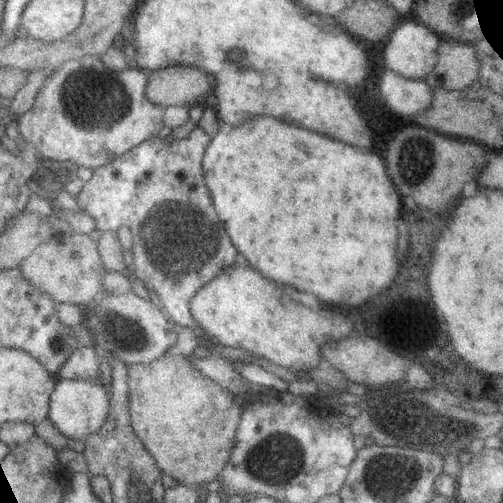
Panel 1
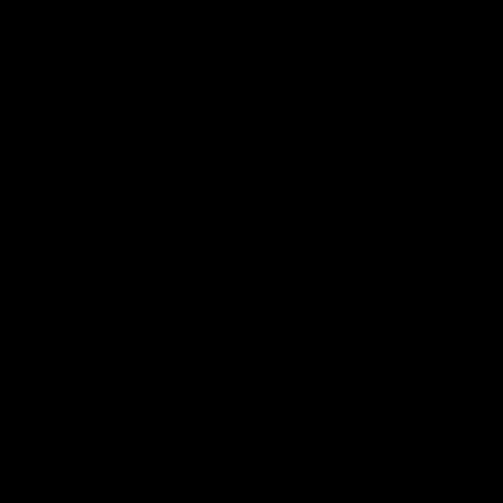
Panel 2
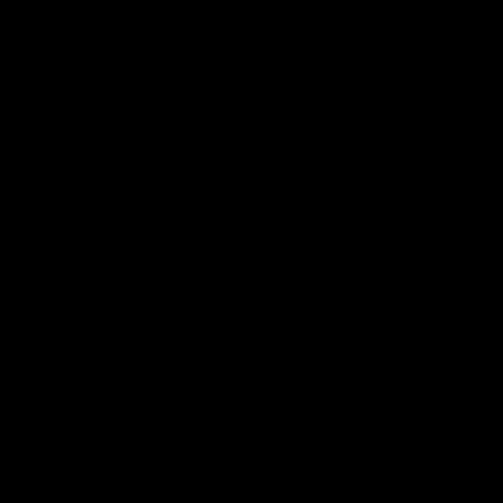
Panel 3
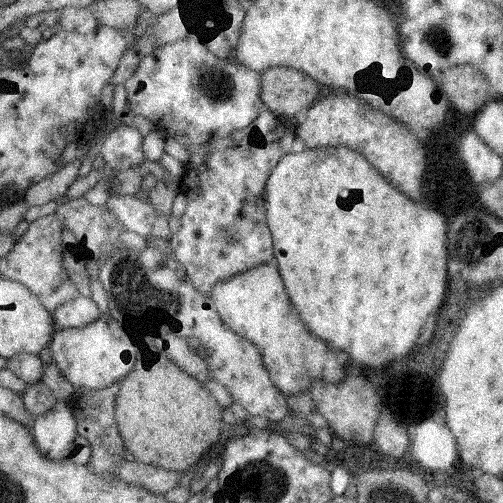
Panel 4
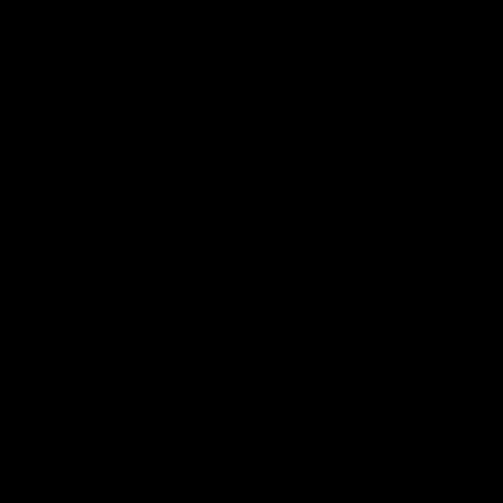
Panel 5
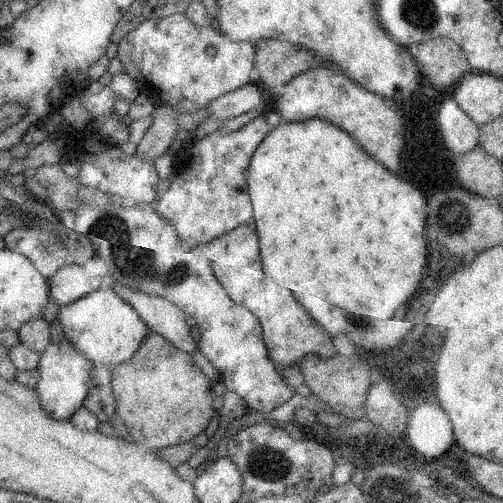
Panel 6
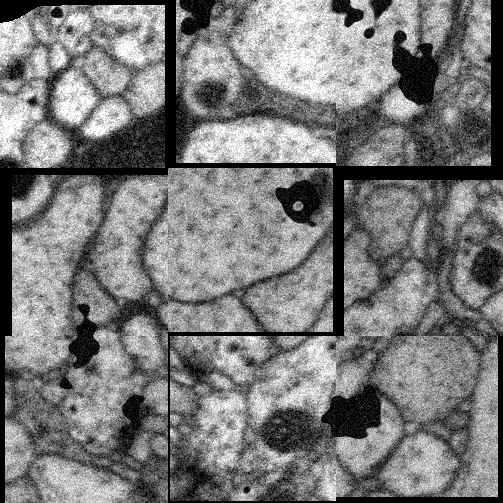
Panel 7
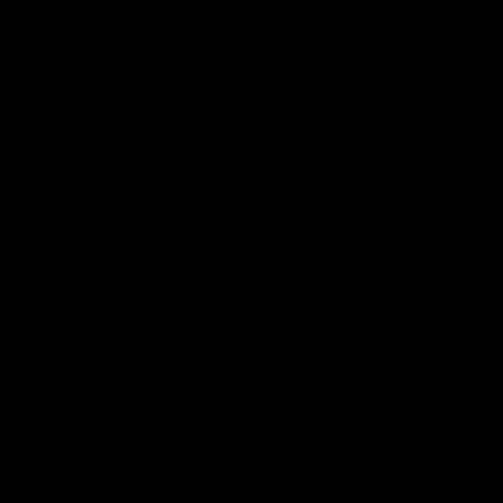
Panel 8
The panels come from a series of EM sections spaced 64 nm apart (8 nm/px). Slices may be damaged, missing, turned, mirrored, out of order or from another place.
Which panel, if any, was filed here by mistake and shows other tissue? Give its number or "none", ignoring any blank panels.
none

